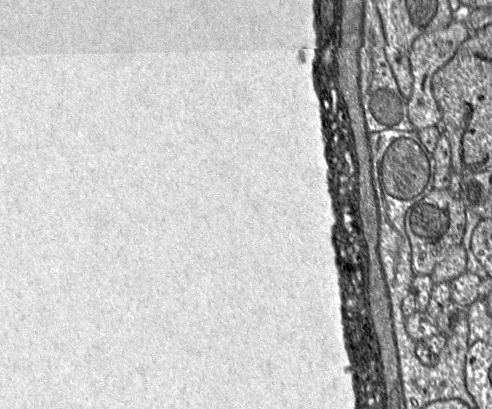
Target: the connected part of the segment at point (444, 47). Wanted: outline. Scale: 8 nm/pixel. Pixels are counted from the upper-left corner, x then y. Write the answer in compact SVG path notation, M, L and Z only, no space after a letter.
M463 15L456 16L442 29L419 36L412 44L410 50L410 67L413 77L412 93L407 99L408 116L415 130L431 126L441 126L441 110L432 91L432 78L455 54L458 47L469 37L471 31L466 26Z

